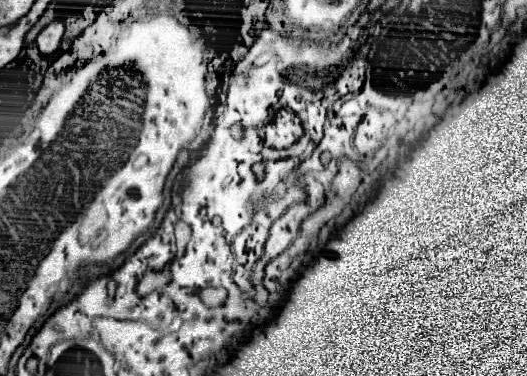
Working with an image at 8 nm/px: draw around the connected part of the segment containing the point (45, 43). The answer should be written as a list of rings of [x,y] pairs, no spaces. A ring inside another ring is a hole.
[[[53,21],[49,23],[39,35],[37,35],[37,49],[41,55],[53,55],[57,49],[59,49],[59,43],[61,43],[61,37],[63,37],[63,23],[61,21]]]

